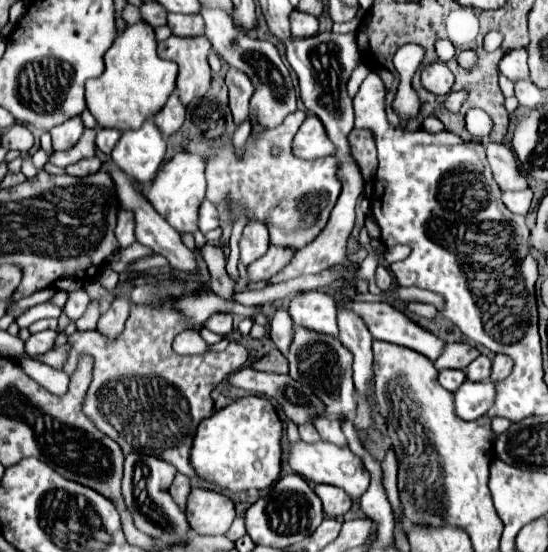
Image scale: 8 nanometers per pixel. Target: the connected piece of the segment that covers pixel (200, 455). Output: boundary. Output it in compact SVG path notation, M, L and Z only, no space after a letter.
M245 396L205 418L195 434L191 450L191 466L197 476L213 488L243 492L249 488L269 488L281 472L281 436L283 422L275 406L263 396Z

